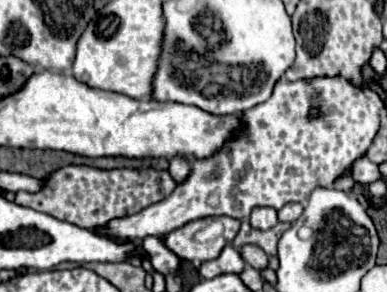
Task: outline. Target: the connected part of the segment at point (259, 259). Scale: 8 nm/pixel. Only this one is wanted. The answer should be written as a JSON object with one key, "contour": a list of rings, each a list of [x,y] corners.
{"contour":[[[244,245],[242,249],[240,249],[240,255],[242,255],[242,259],[248,263],[248,265],[252,265],[254,269],[264,269],[264,267],[268,267],[268,257],[266,257],[266,253],[258,247],[258,245]]]}

